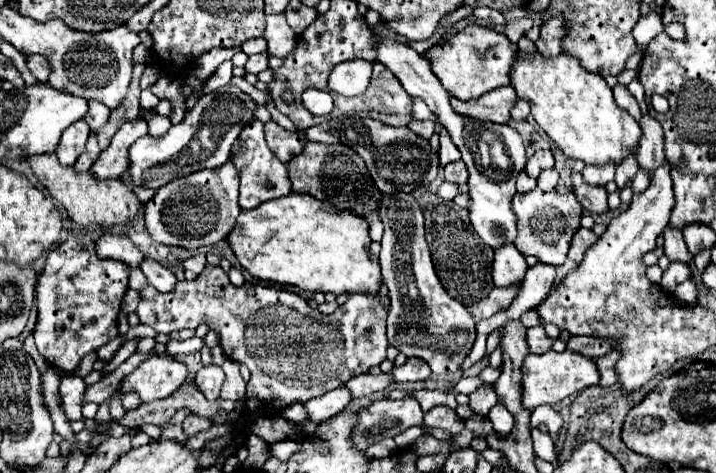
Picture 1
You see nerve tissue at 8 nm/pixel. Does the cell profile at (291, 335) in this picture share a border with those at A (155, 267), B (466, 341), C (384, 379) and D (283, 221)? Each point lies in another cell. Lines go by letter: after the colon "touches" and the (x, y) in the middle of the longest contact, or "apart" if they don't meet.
A: touches (161, 290)
B: touches (387, 313)
C: touches (355, 375)
D: touches (368, 294)

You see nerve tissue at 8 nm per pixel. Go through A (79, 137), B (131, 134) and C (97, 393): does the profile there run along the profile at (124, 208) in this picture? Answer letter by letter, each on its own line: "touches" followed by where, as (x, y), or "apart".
A: touches (60, 161)
B: touches (102, 178)
C: apart

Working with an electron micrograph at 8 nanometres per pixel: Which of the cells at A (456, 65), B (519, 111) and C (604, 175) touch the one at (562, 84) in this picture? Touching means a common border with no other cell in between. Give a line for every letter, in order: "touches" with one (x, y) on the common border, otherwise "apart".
A: touches (512, 69)
B: touches (528, 104)
C: touches (601, 166)

